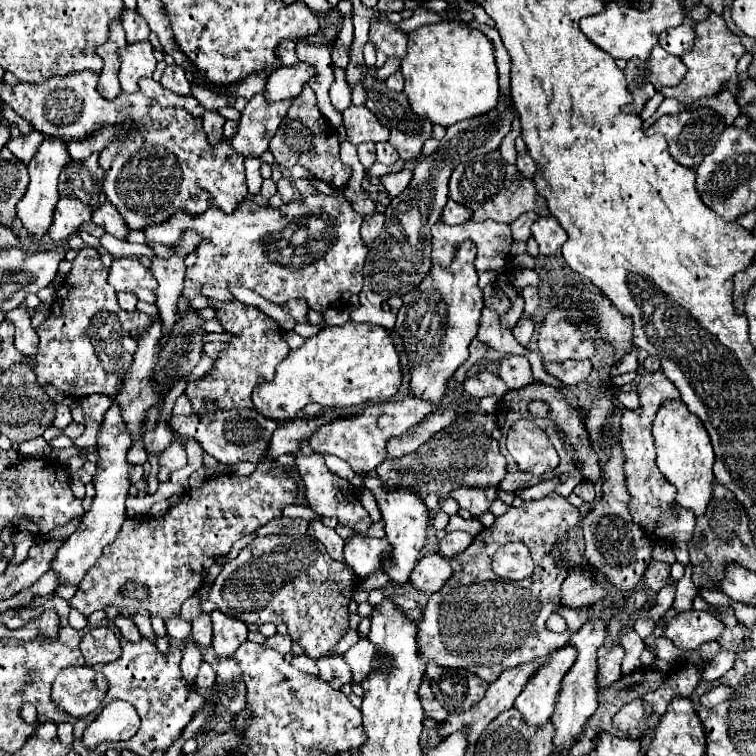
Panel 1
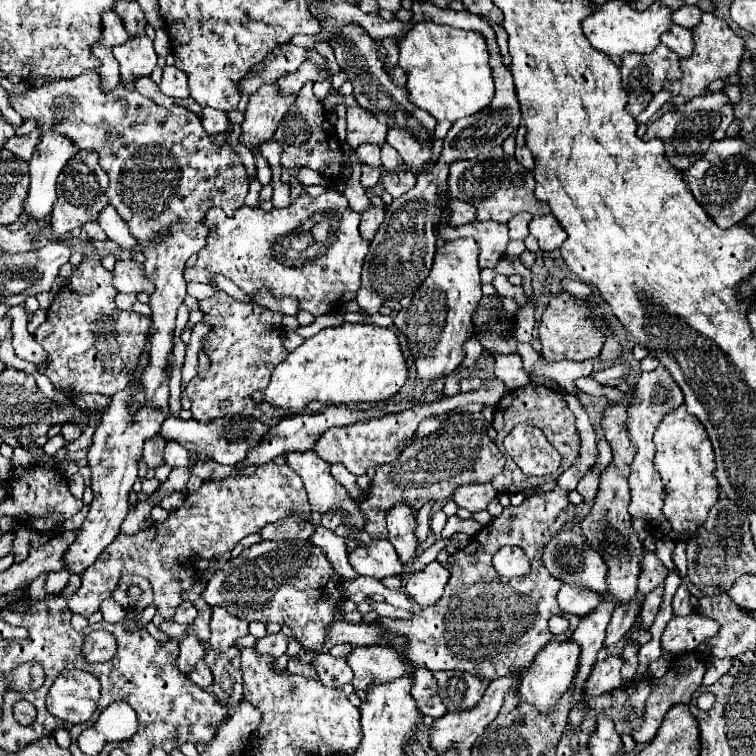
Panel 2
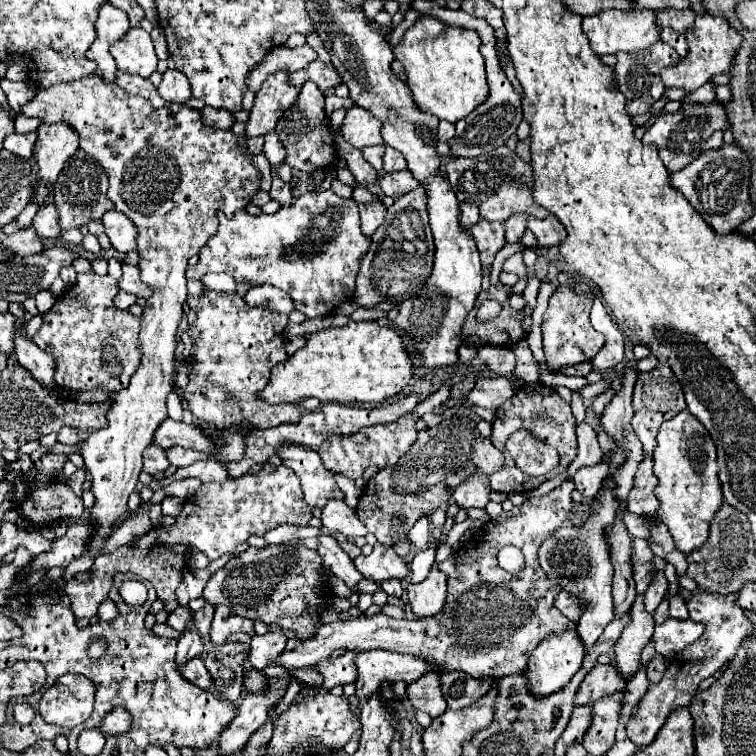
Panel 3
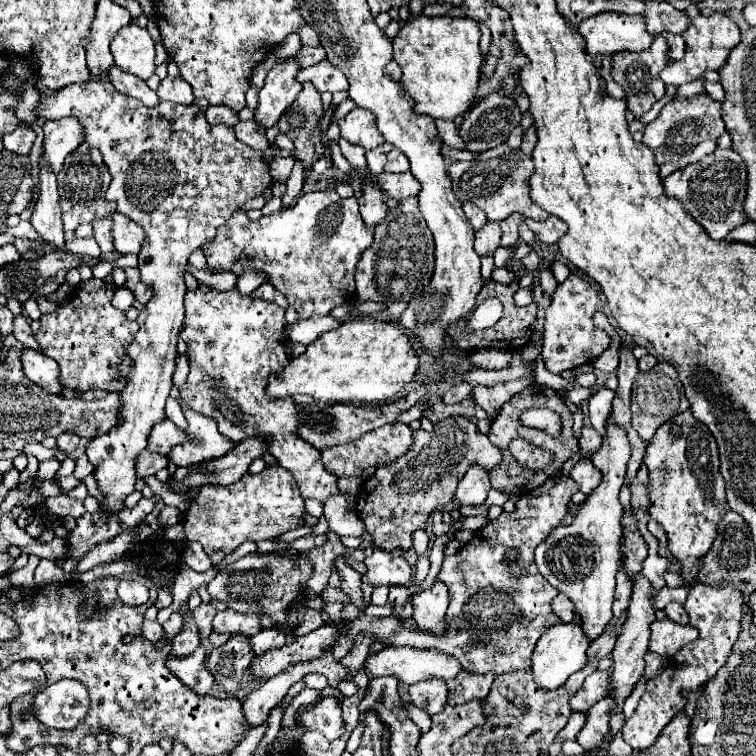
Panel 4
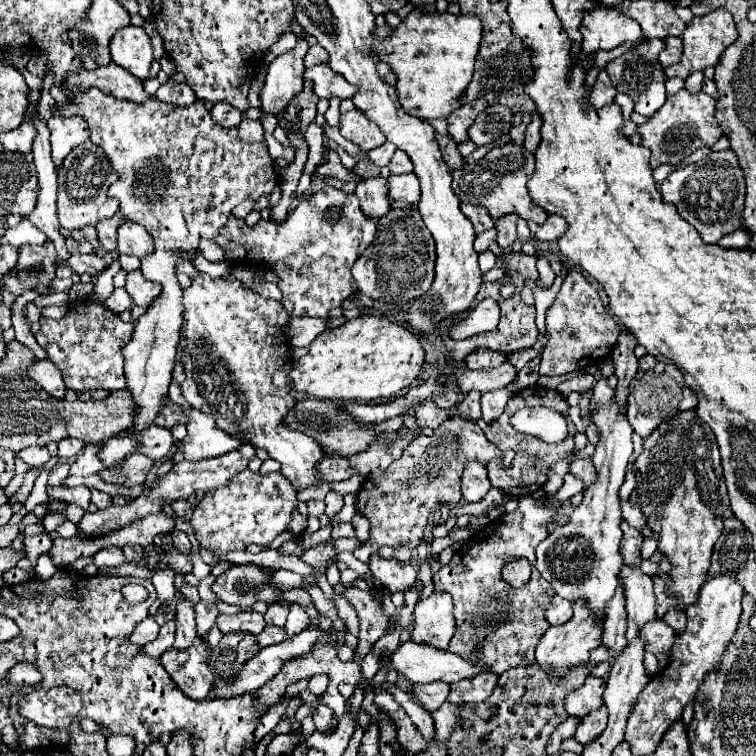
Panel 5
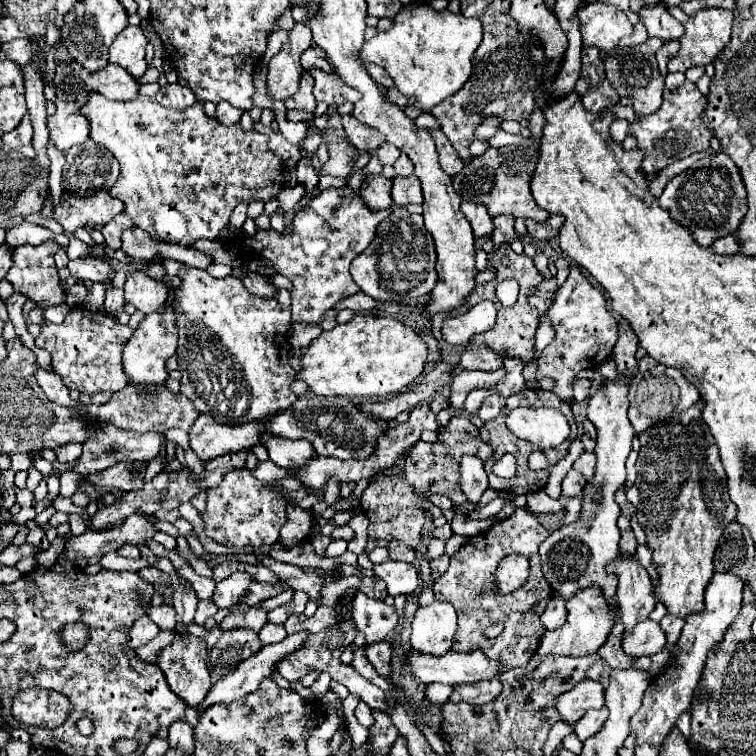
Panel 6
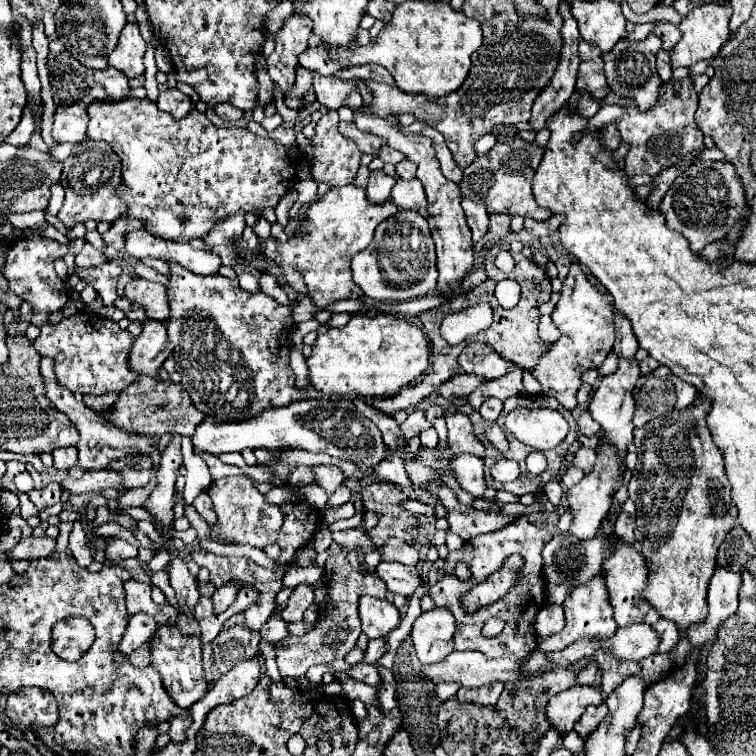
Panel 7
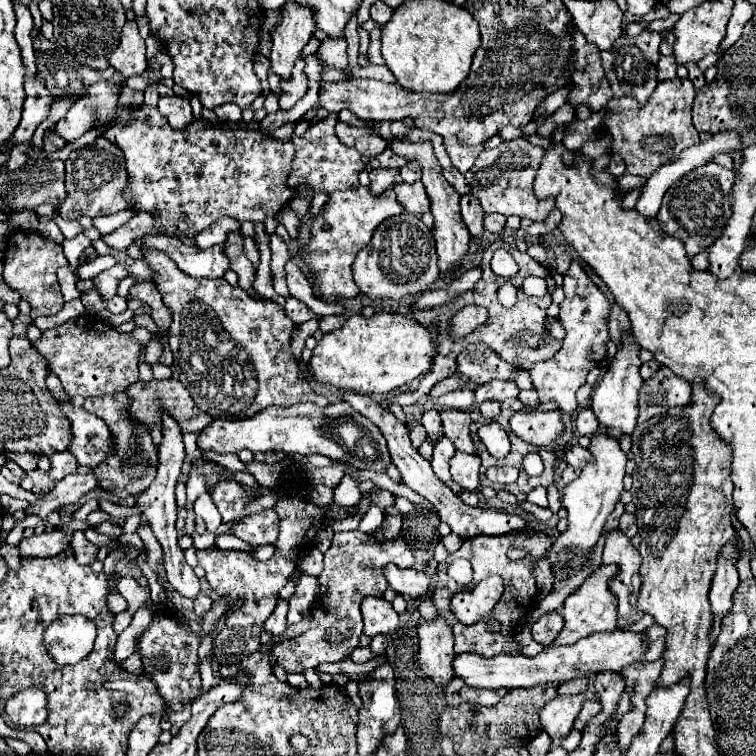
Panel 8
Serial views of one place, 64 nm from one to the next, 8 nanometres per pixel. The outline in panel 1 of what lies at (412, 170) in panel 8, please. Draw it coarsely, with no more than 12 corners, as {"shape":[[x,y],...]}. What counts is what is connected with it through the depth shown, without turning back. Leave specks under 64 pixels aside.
{"shape":[[388,142],[376,144],[378,162],[392,166],[398,152]]}

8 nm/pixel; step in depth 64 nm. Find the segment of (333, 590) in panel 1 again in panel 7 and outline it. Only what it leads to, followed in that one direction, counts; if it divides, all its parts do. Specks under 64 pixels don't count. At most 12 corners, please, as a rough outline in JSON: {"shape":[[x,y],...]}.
{"shape":[[224,584],[212,594],[214,614],[224,612],[240,588]]}

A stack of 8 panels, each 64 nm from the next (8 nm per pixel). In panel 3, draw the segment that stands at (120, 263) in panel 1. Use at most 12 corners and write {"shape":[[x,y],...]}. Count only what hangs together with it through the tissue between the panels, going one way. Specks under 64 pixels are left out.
{"shape":[[122,264],[118,286],[138,298],[150,298],[152,290],[140,282],[138,266]]}

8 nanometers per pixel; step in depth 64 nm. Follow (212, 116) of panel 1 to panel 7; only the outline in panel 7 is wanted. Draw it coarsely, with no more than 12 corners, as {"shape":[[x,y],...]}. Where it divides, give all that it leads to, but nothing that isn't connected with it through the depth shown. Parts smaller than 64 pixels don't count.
{"shape":[[218,104],[214,112],[222,120],[240,120],[244,112],[232,104]]}

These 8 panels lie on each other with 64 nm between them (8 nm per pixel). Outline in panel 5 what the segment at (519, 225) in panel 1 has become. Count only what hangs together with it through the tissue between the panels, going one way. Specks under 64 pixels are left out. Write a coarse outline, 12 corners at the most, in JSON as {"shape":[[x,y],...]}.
{"shape":[[512,214],[496,220],[496,244],[512,246],[516,240],[516,220]]}

